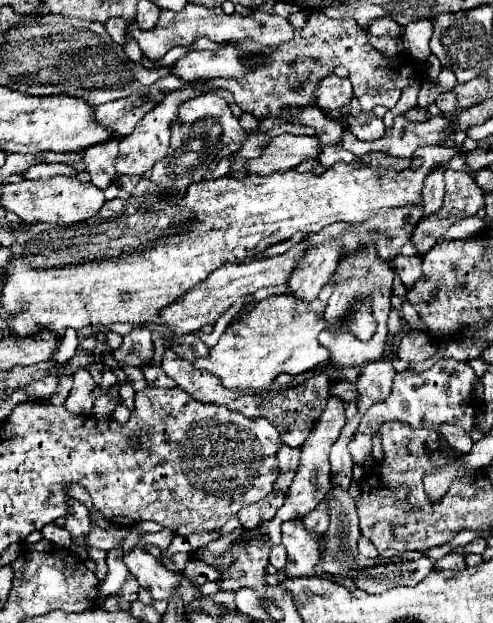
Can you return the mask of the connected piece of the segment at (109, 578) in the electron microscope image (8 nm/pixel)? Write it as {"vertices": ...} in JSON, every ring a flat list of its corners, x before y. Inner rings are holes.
{"vertices":[[122,546,118,550,110,550,106,556,106,564,108,564,108,572,104,576,104,580,98,586,98,598,96,604,102,604,108,596,114,596,120,592,122,584,126,582,128,570,122,562]]}

